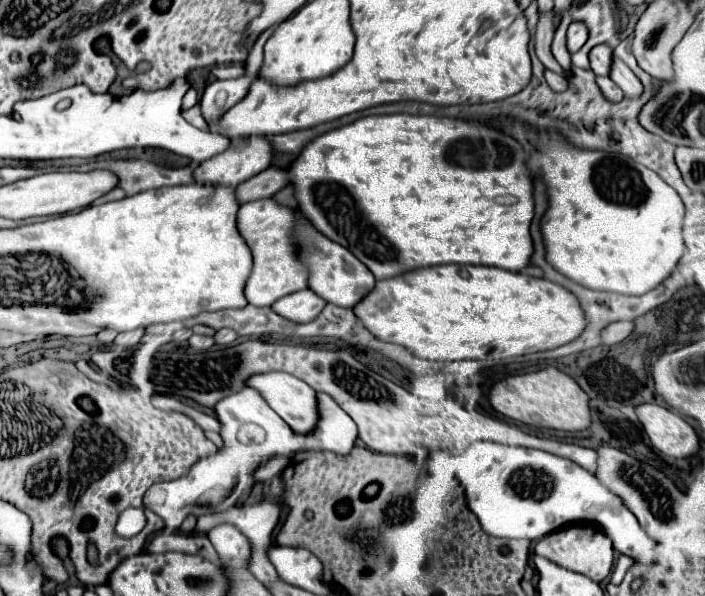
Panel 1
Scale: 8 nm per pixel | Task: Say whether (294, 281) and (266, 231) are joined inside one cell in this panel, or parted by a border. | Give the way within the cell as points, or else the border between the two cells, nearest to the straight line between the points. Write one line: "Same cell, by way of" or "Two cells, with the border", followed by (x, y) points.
Same cell, by way of (279, 235)

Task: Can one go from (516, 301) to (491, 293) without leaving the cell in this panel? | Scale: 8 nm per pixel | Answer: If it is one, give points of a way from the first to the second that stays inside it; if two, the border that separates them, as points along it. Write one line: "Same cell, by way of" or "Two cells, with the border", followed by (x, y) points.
Same cell, by way of (510, 304)

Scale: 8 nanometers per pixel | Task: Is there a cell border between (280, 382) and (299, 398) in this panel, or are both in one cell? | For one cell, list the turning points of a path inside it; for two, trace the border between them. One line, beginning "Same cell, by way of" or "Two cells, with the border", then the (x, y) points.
Same cell, by way of (289, 392)

